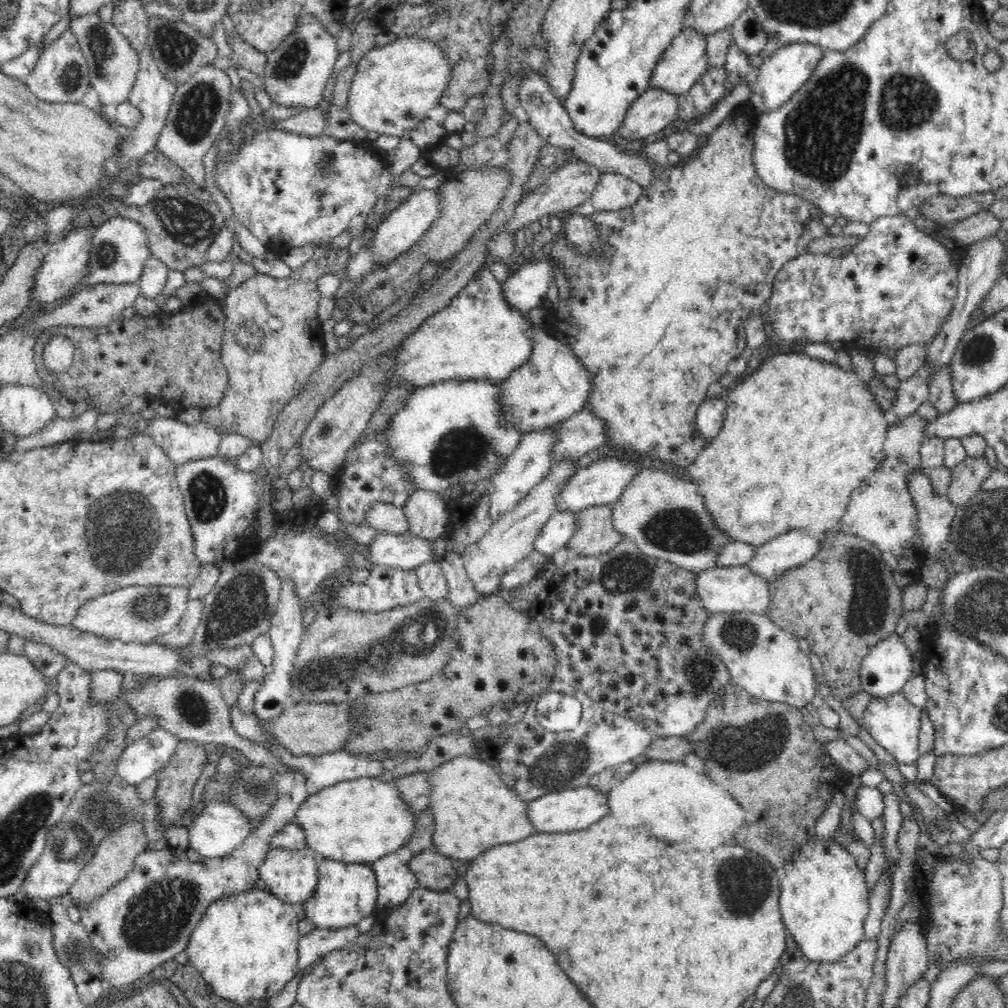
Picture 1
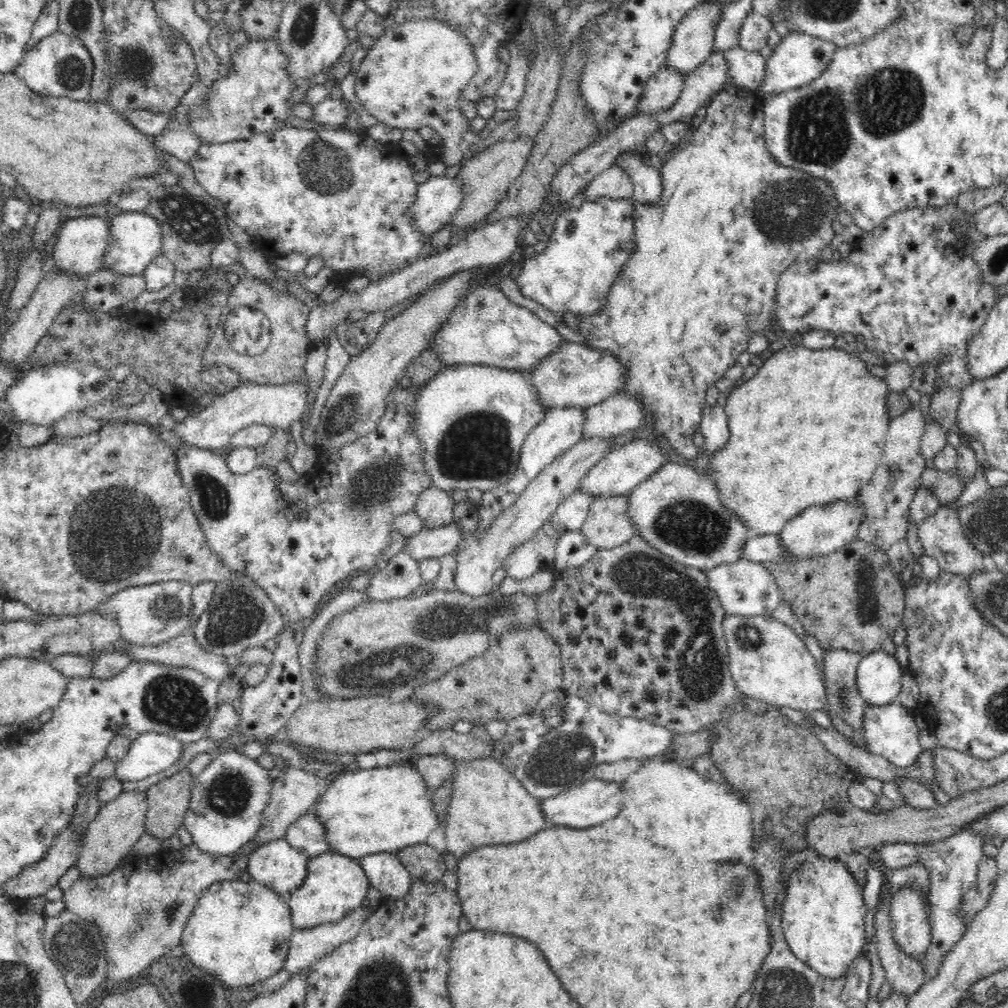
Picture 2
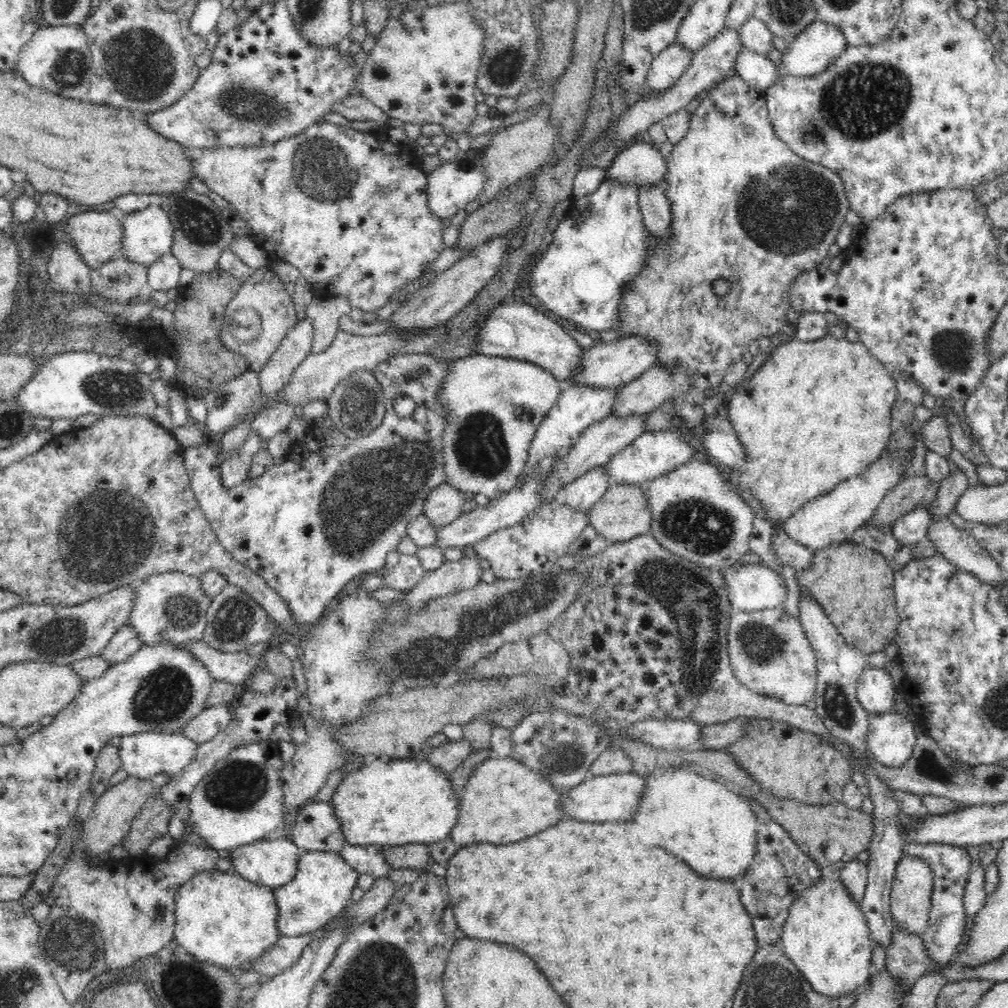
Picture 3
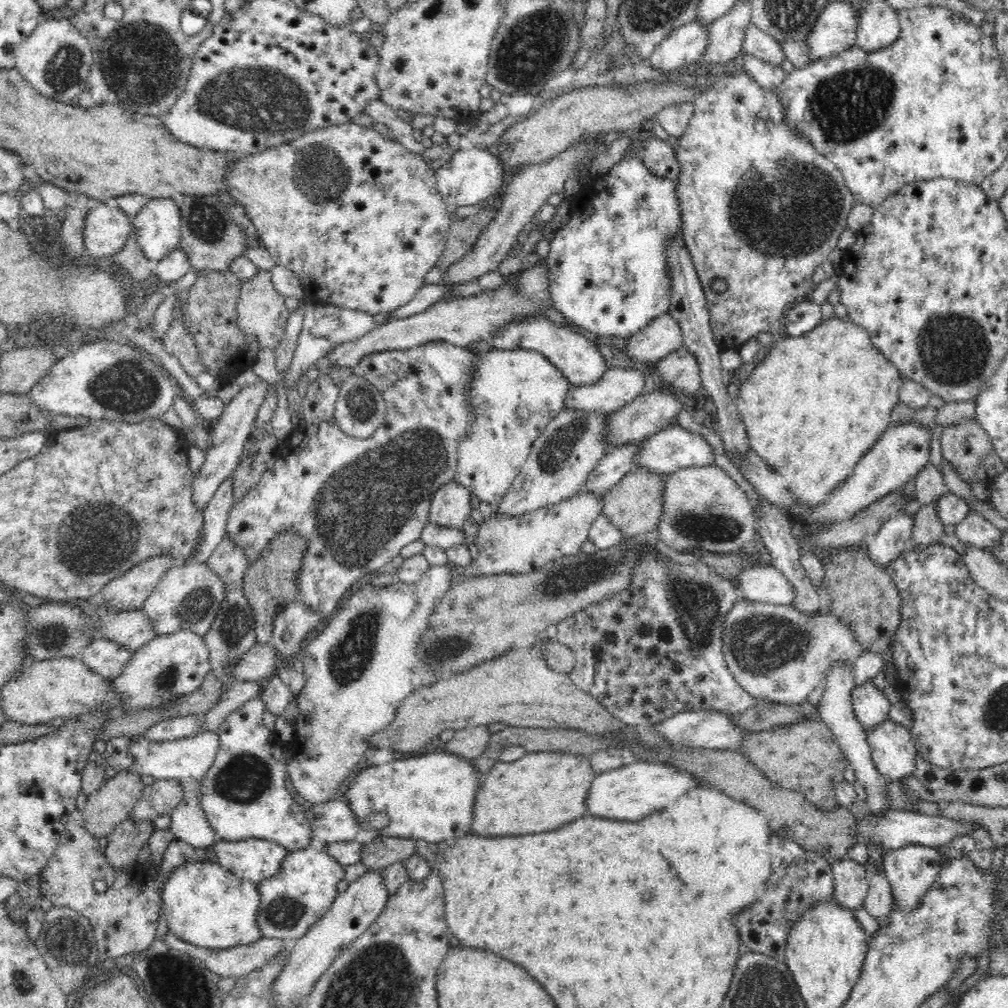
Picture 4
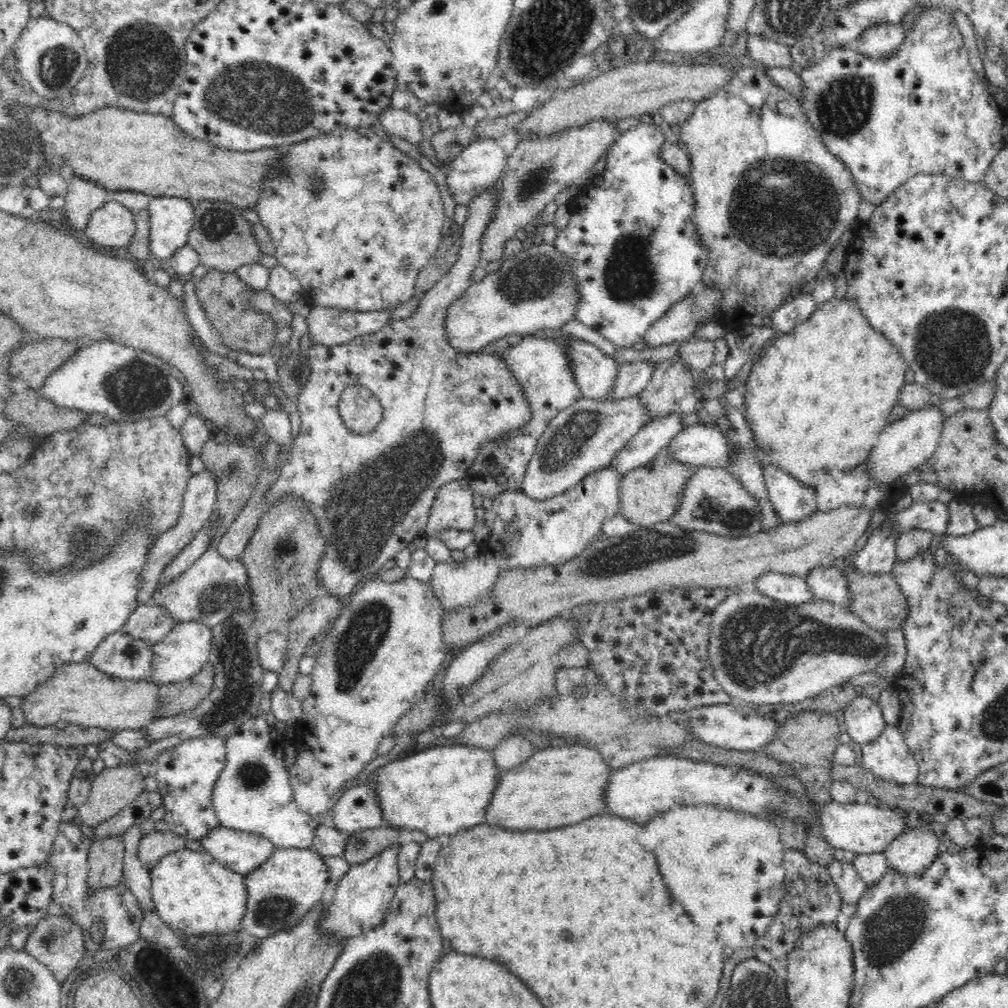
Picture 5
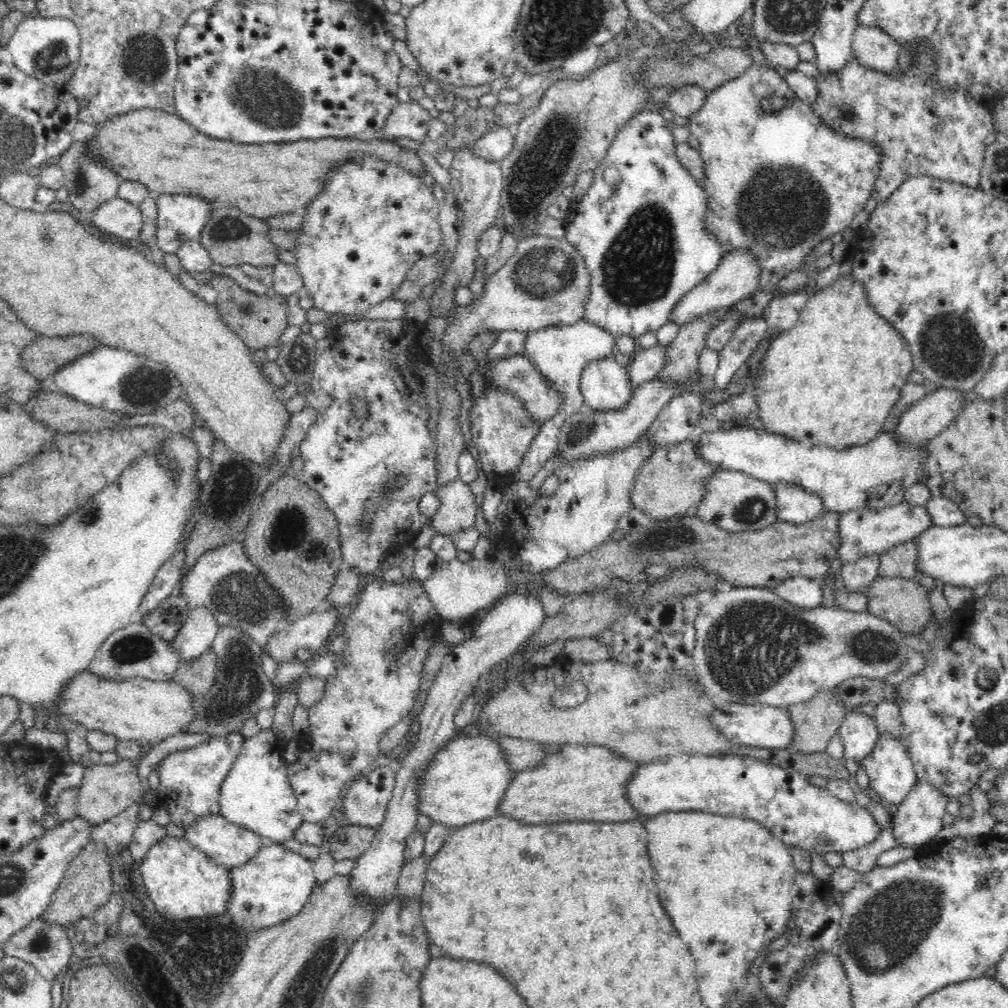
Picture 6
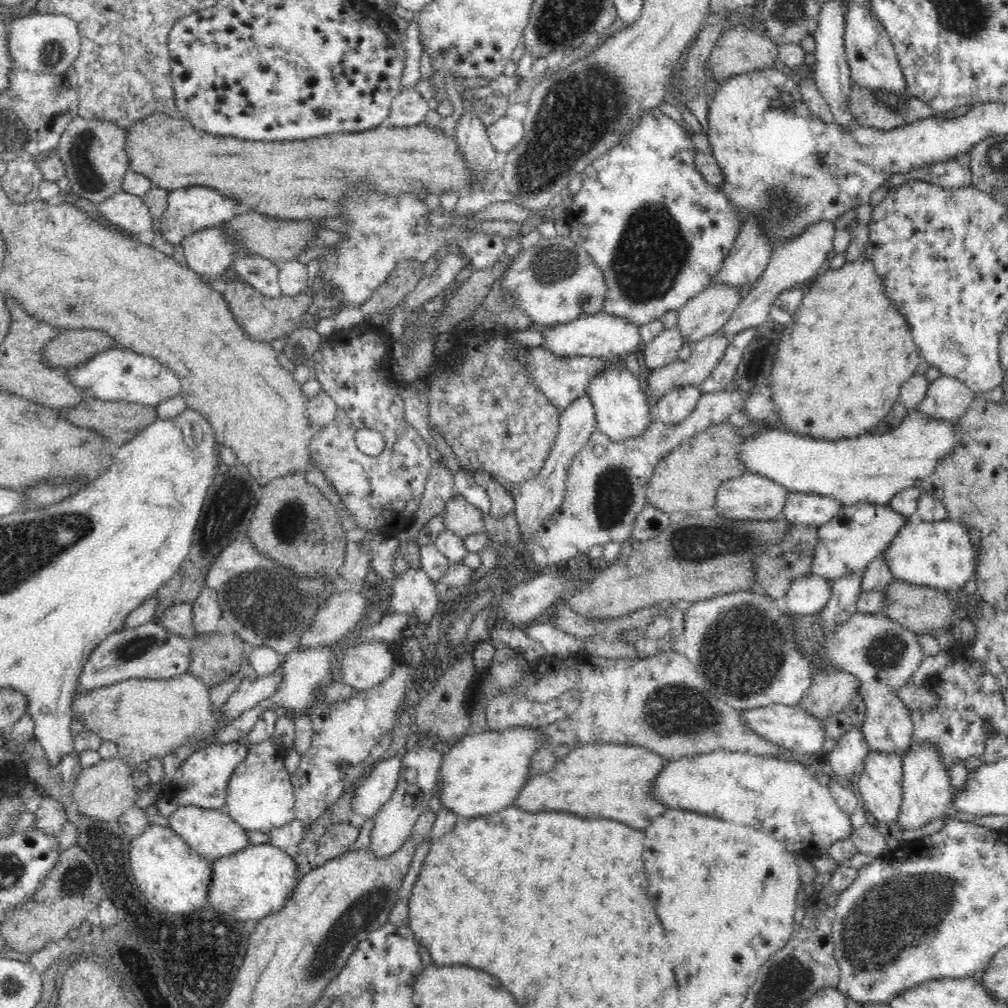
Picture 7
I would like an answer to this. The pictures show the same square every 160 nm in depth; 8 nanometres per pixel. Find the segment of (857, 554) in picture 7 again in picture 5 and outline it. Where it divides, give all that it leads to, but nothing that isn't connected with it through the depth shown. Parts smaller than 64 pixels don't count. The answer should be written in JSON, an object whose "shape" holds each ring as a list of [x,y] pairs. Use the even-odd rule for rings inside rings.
{"shape":[[[938,500],[934,502],[913,502],[910,508],[900,510],[898,514],[888,514],[885,523],[887,528],[902,533],[912,528],[921,528],[934,535],[945,534],[950,524],[948,504]]]}

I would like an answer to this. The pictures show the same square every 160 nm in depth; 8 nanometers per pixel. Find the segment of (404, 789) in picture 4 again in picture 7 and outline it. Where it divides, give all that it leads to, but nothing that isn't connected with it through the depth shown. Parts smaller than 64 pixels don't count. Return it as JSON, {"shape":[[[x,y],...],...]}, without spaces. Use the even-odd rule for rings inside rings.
{"shape":[[[515,726],[501,731],[485,731],[465,735],[444,754],[438,772],[442,806],[459,819],[489,815],[514,803],[527,782],[534,754],[543,748],[544,737],[536,727]]]}

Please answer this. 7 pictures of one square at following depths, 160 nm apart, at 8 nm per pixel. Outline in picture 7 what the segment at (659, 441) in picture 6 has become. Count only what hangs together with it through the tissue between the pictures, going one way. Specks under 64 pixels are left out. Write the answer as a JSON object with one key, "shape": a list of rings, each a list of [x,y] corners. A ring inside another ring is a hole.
{"shape":[[[694,385],[669,388],[669,391],[657,400],[655,417],[672,425],[681,423],[696,408],[701,396],[701,389]]]}

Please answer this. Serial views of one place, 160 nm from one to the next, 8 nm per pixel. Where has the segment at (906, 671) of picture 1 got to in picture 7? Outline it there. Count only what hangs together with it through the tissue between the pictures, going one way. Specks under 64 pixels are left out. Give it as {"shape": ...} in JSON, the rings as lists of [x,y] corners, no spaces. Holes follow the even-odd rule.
{"shape":[[[853,725],[851,731],[848,731],[846,734],[837,739],[837,744],[834,748],[832,748],[831,752],[826,755],[825,760],[830,762],[834,779],[847,782],[847,780],[853,776],[856,766],[860,766],[862,762],[865,762],[865,758],[868,754],[869,748],[861,729]]]}

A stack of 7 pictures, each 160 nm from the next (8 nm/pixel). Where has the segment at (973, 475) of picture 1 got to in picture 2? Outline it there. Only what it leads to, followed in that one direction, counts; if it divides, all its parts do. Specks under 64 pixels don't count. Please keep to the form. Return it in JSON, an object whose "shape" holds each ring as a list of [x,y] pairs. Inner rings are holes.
{"shape":[[[926,468],[918,481],[918,489],[926,487],[932,491],[932,495],[941,502],[942,506],[947,506],[958,500],[959,496],[966,489],[966,479],[960,479],[957,469],[944,472],[934,468]]]}

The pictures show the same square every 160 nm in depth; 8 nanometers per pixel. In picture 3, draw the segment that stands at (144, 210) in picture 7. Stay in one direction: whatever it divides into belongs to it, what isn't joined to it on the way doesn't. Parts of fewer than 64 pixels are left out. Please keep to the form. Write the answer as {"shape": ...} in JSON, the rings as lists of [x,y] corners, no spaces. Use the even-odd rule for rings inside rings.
{"shape":[[[109,210],[69,214],[64,233],[91,270],[97,269],[122,249],[122,222]]]}

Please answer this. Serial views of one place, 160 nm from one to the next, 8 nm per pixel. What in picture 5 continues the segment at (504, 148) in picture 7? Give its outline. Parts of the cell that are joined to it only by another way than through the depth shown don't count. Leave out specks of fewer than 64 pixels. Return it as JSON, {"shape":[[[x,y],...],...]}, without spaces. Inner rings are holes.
{"shape":[[[478,139],[470,144],[464,152],[460,153],[454,160],[446,163],[446,182],[449,192],[457,204],[467,204],[477,194],[490,187],[500,186],[502,172],[507,163],[504,150],[496,141],[490,139]]]}

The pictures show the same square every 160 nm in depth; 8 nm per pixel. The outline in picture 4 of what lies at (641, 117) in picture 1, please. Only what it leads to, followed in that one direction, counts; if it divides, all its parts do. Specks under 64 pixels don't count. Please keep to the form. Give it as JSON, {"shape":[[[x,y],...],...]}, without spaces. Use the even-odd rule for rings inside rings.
{"shape":[[[695,19],[670,32],[649,56],[654,70],[663,75],[676,74],[678,68],[698,62],[709,44],[709,26]]]}

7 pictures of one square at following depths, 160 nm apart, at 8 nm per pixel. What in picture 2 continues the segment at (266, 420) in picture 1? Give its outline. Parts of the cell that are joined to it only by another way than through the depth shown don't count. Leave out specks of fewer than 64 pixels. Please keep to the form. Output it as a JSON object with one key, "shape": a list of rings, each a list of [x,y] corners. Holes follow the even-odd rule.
{"shape":[[[239,262],[224,268],[226,272],[235,272],[240,282],[233,286],[230,298],[222,316],[226,316],[234,307],[246,305],[256,307],[262,311],[271,324],[271,341],[268,348],[259,355],[241,355],[226,342],[225,334],[213,332],[214,340],[207,343],[208,348],[204,349],[202,355],[203,365],[207,368],[216,364],[223,364],[234,369],[239,376],[239,382],[250,381],[261,385],[281,385],[284,383],[308,382],[305,376],[306,357],[316,346],[316,341],[309,340],[306,334],[306,321],[311,308],[308,308],[302,301],[296,299],[294,294],[271,288],[264,281],[261,282],[256,276],[250,274]]]}

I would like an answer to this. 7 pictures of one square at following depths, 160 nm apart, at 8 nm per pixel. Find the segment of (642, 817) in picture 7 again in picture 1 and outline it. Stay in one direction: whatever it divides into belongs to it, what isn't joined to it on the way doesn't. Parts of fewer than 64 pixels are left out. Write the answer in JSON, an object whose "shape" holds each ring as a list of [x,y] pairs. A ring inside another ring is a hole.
{"shape":[[[458,756],[430,773],[430,805],[428,807],[434,815],[434,834],[432,834],[434,850],[457,863],[471,861],[496,844],[508,844],[508,842],[518,842],[522,838],[528,838],[530,834],[534,834],[534,825],[528,821],[526,806],[528,803],[506,787],[502,778],[490,764],[480,758]]]}

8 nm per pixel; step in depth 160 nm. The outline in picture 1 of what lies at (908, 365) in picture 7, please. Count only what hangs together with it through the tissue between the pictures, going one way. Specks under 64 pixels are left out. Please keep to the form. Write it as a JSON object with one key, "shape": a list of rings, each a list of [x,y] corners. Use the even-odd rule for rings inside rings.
{"shape":[[[803,353],[771,356],[761,366],[742,383],[730,387],[720,434],[705,444],[694,464],[688,465],[688,480],[698,484],[714,523],[728,533],[731,542],[746,542],[755,548],[790,529],[806,529],[822,536],[837,528],[854,490],[884,460],[883,442],[888,427],[884,410],[855,370]]]}

